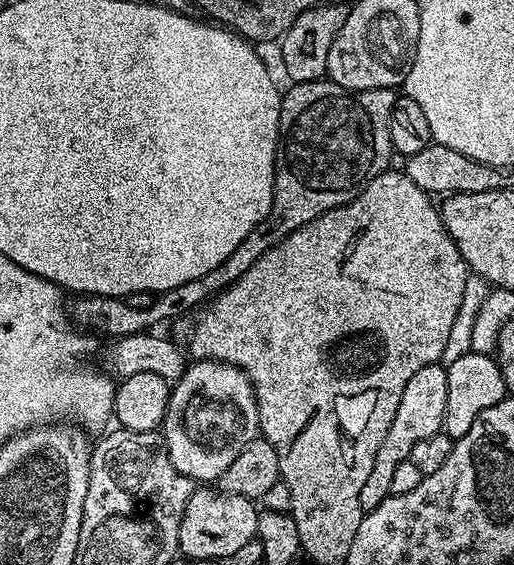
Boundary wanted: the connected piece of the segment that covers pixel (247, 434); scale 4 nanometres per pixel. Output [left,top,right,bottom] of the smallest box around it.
[161,359,260,485]

